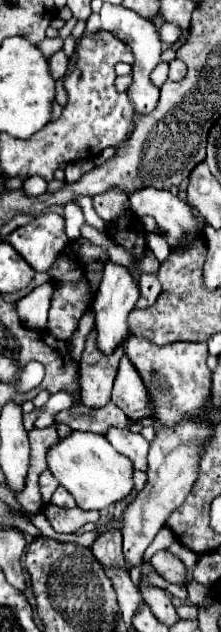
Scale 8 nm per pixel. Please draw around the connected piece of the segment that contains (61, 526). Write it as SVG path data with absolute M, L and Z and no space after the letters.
M48 504L48 508L44 510L48 522L52 524L52 528L56 532L62 534L72 534L78 532L84 524L88 522L98 522L100 514L98 512L80 512L78 508L60 508L60 506L52 506Z

